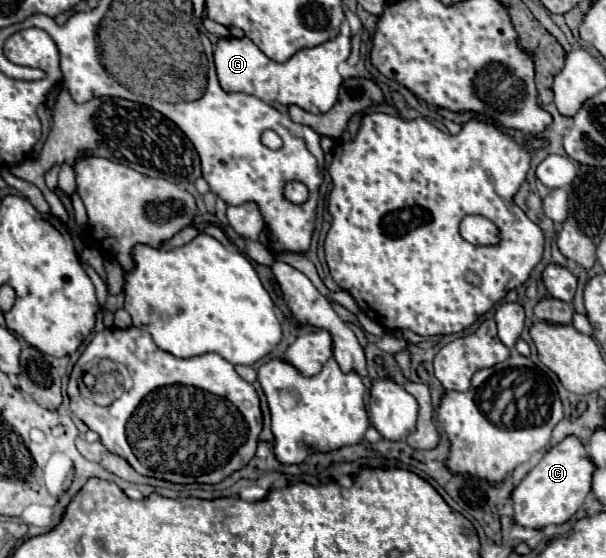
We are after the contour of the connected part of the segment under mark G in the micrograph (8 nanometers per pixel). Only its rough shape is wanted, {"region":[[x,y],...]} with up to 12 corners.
{"region":[[339,34],[279,64],[249,38],[213,48],[225,92],[327,112],[337,66],[351,42]]}

